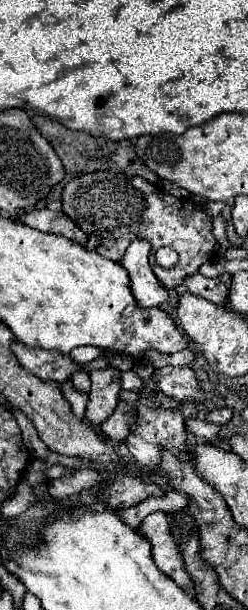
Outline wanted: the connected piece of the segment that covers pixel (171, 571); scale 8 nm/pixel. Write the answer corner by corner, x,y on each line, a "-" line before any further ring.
155,511
145,517
141,523
141,533
149,539
153,547
153,561
155,565
169,575
179,587
193,587
187,571
183,569
183,559
179,553
179,545
171,533
167,515
163,511

